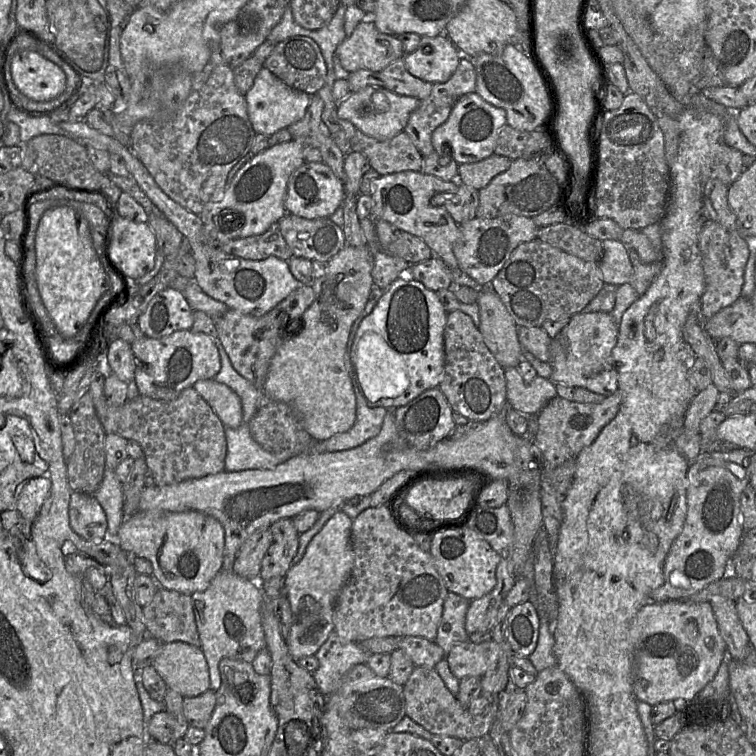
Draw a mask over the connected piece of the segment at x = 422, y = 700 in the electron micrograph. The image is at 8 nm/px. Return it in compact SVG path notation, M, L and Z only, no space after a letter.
M415 666L403 685L406 715L433 735L451 736L463 741L482 740L487 737L497 716L497 707L492 701L476 715L469 712L449 691L434 668Z

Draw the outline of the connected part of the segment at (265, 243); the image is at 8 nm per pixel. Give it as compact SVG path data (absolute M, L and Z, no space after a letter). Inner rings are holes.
M278 223L272 224L260 235L233 239L223 243L219 248L225 253L250 260L263 260L275 256L289 261L293 256Z

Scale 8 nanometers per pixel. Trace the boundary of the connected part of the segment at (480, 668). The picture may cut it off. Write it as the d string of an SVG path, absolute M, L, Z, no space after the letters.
M493 639L478 644L466 641L452 646L446 659L459 680L471 676L482 678L489 669L497 666L499 653L499 645Z

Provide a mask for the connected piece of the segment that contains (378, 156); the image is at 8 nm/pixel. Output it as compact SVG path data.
M356 128L356 132L350 139L350 149L365 155L371 168L380 176L422 170L423 156L405 131L391 139L380 141Z

